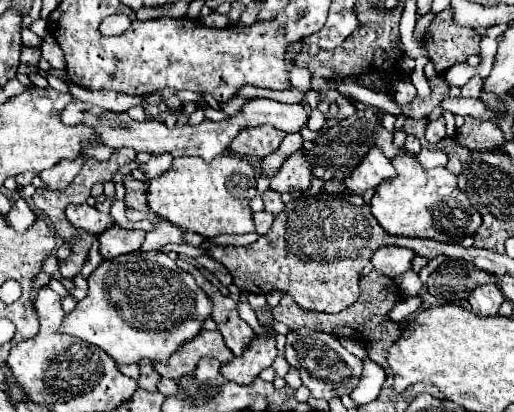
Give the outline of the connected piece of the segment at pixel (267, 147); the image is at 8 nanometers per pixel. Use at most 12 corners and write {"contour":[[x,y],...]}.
{"contour":[[272,126],[244,128],[228,146],[238,156],[264,158],[282,138]]}

